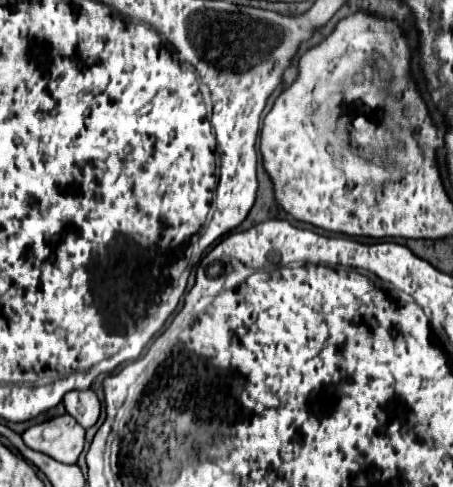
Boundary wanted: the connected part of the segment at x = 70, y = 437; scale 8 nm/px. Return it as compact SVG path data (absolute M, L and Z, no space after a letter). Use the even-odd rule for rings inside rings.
M63 414L25 430L23 442L29 448L43 452L59 462L75 464L85 444L85 430L81 424L77 424L75 418Z

